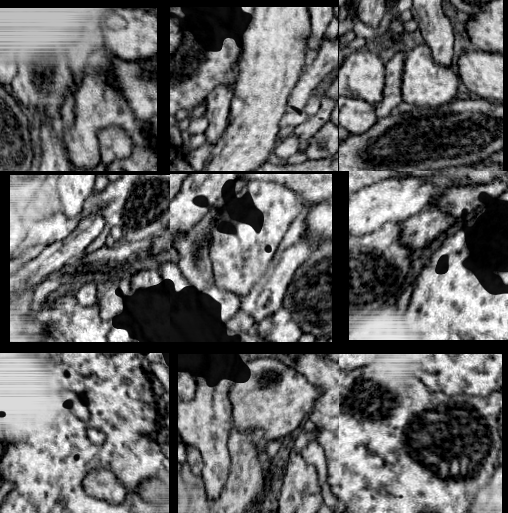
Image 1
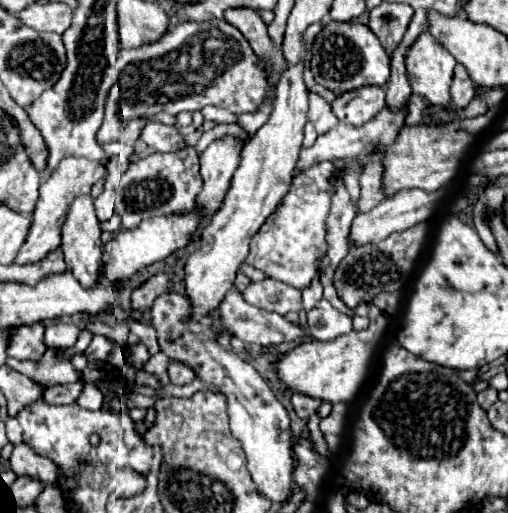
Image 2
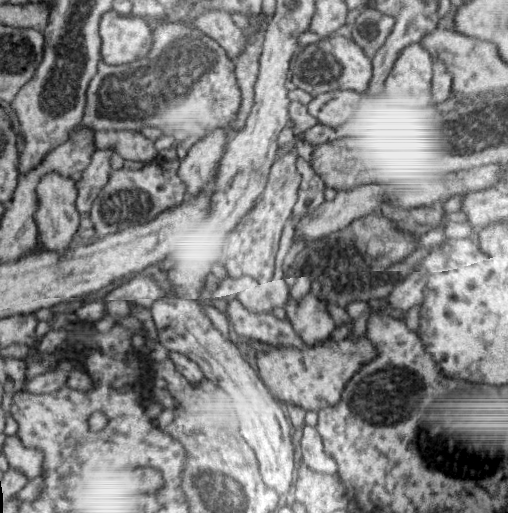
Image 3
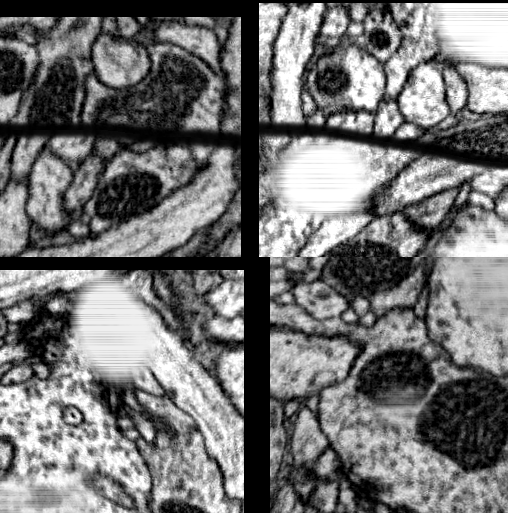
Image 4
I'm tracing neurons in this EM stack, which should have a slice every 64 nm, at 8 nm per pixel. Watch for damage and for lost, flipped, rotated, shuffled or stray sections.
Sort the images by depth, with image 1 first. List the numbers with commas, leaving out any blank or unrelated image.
1, 4, 3, 2

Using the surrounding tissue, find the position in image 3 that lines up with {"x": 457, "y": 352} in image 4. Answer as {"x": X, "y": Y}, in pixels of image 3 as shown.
{"x": 450, "y": 362}

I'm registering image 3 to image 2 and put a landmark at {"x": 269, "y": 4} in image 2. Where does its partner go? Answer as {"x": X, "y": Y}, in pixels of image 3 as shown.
{"x": 248, "y": 17}

